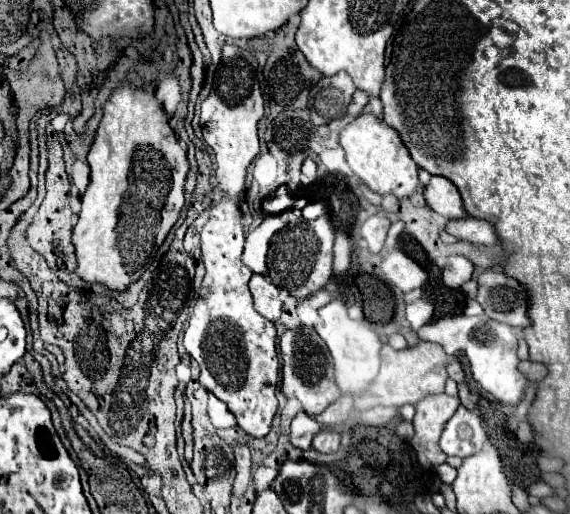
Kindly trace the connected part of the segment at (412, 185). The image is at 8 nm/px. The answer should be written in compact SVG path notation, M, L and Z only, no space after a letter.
M374 115L356 117L340 133L340 145L346 151L346 161L352 169L352 173L356 177L360 177L362 183L366 187L370 187L372 191L376 191L380 195L392 193L398 199L410 197L416 191L416 187L418 187L416 163L412 161L408 149L400 141L400 135L392 127L380 123L380 119L376 119Z

